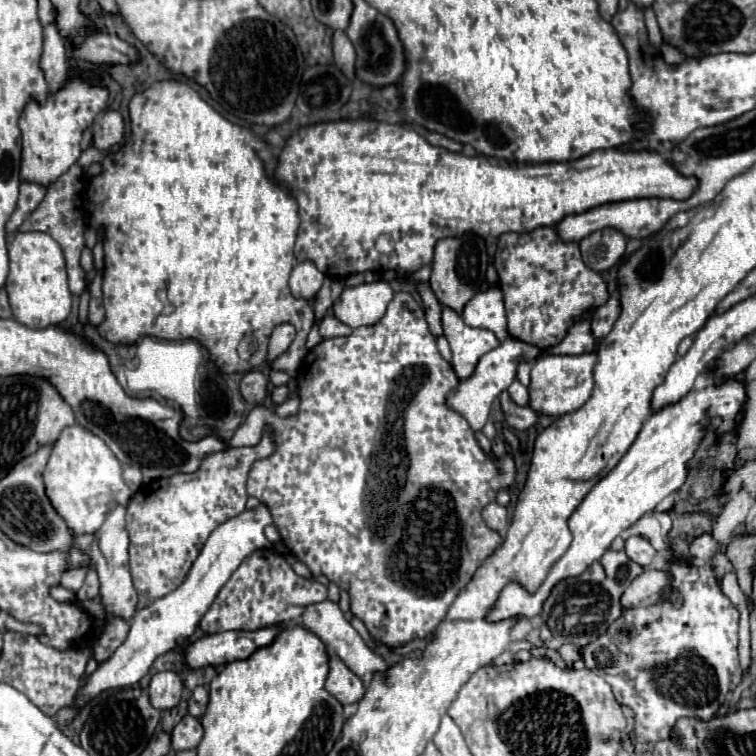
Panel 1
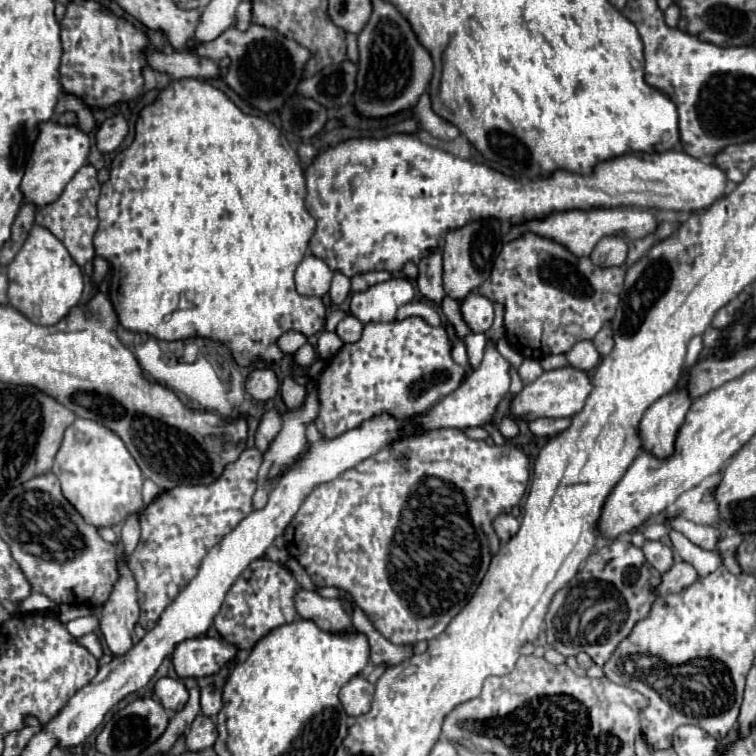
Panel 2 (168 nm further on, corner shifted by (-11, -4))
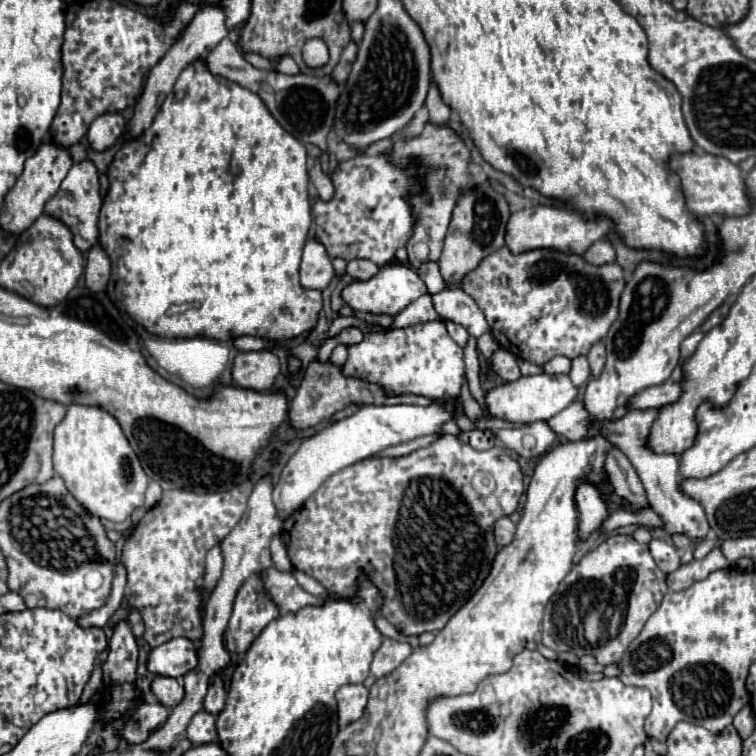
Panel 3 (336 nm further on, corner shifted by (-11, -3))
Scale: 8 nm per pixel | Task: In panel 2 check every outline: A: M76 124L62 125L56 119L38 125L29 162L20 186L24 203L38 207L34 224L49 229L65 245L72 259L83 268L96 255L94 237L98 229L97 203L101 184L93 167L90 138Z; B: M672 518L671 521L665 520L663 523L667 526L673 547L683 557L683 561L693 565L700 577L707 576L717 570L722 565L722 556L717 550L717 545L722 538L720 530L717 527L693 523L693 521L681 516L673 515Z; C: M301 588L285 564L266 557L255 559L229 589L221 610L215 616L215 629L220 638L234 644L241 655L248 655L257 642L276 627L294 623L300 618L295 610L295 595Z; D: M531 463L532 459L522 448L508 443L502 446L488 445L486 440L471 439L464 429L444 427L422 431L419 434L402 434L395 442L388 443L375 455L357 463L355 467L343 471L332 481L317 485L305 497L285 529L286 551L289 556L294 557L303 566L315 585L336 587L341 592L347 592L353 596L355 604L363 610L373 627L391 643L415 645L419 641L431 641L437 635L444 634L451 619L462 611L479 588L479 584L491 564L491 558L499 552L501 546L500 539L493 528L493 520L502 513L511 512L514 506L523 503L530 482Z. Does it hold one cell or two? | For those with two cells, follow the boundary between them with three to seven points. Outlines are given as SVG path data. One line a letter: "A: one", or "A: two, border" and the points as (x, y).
A: two, border (89, 162), (66, 183), (63, 190), (54, 200), (38, 209)
B: two, border (668, 530), (675, 528), (697, 546), (705, 550), (717, 552)
C: one
D: one

